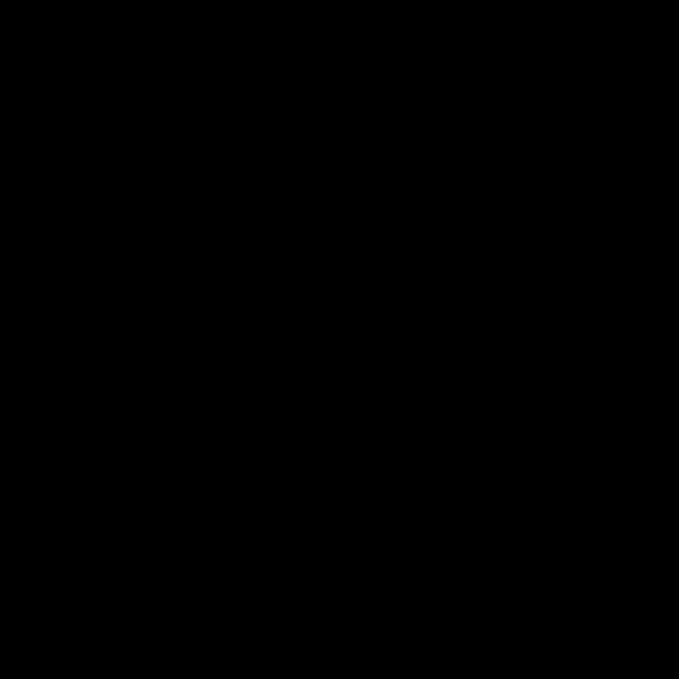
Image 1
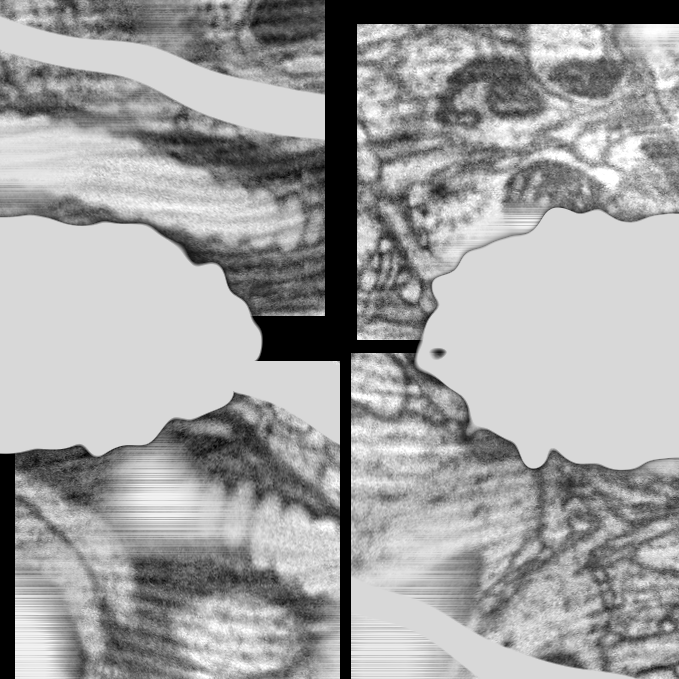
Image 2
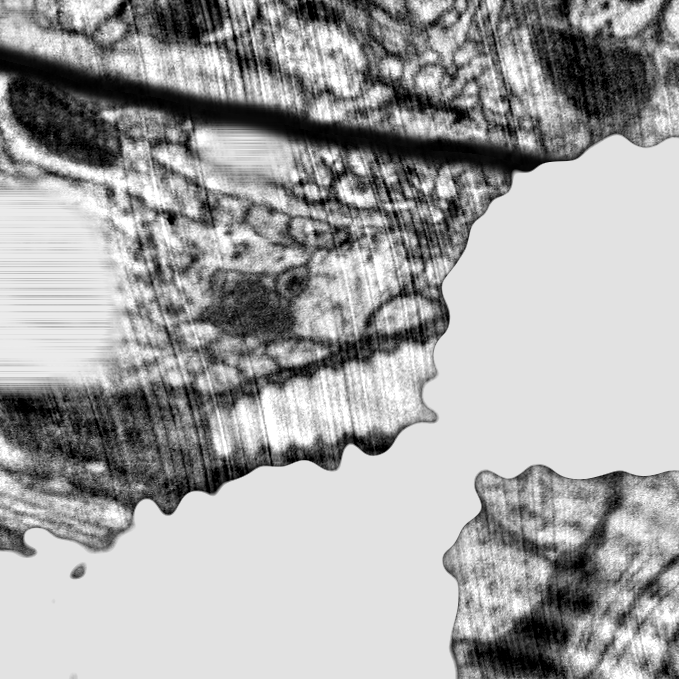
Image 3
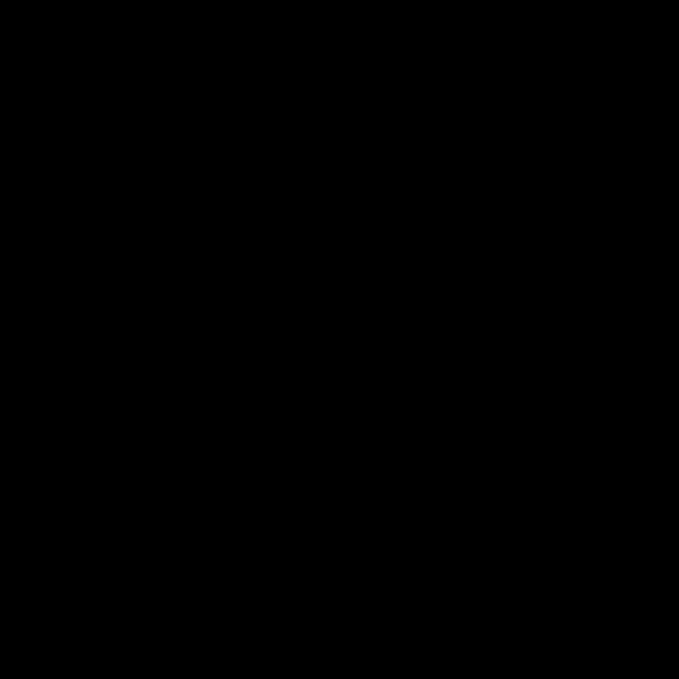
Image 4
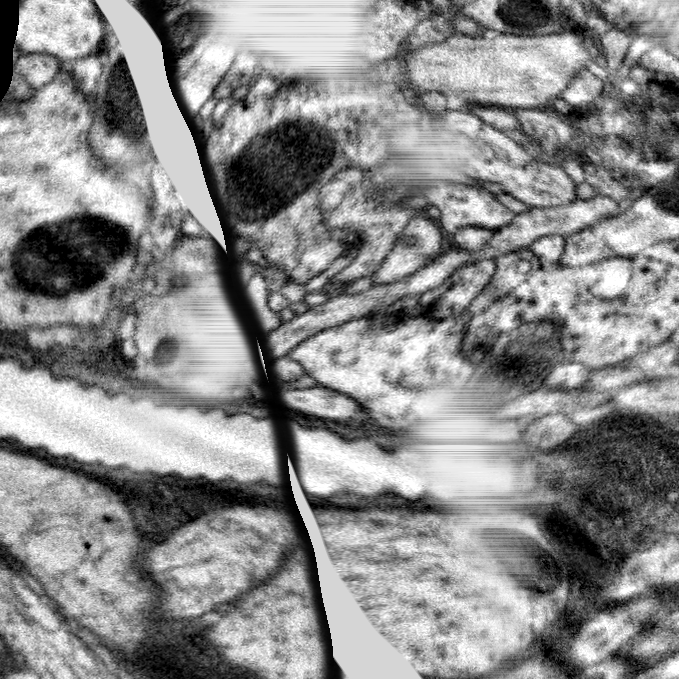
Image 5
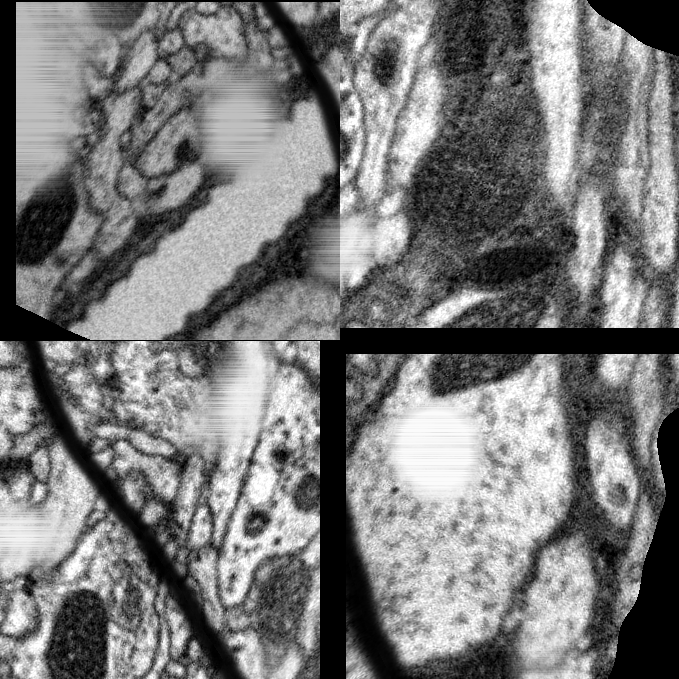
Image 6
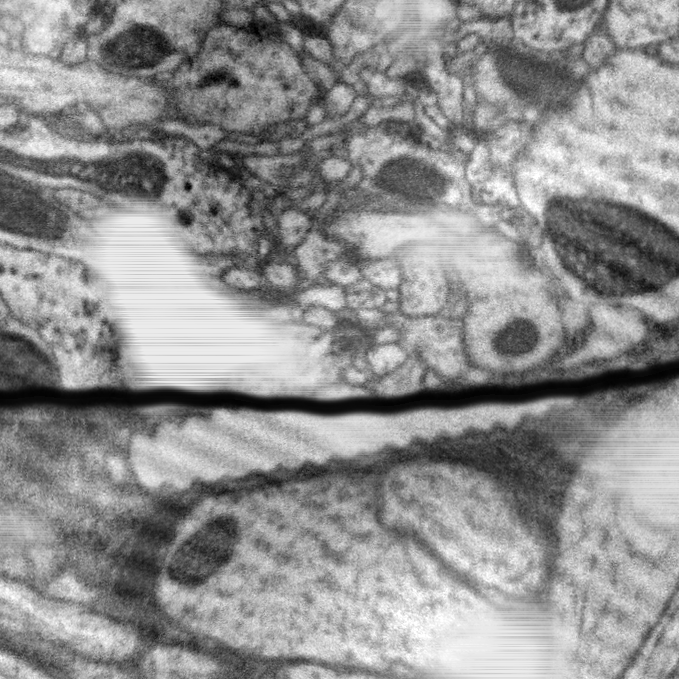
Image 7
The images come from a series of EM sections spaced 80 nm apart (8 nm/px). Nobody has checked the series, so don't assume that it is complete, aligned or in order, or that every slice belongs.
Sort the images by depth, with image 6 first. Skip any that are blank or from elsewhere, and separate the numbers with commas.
6, 5, 3, 7, 2

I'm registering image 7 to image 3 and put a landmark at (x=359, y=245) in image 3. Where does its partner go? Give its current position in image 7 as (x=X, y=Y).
(x=301, y=332)

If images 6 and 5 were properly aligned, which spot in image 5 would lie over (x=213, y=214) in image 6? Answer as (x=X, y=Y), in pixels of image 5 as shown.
(x=128, y=414)

